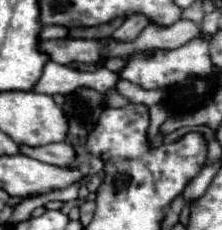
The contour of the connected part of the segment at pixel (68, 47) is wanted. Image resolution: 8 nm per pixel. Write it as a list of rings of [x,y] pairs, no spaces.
[[[57,39],[43,41],[39,45],[39,53],[45,53],[51,61],[69,65],[71,61],[79,63],[97,63],[103,43],[97,41],[77,41],[77,39]]]

